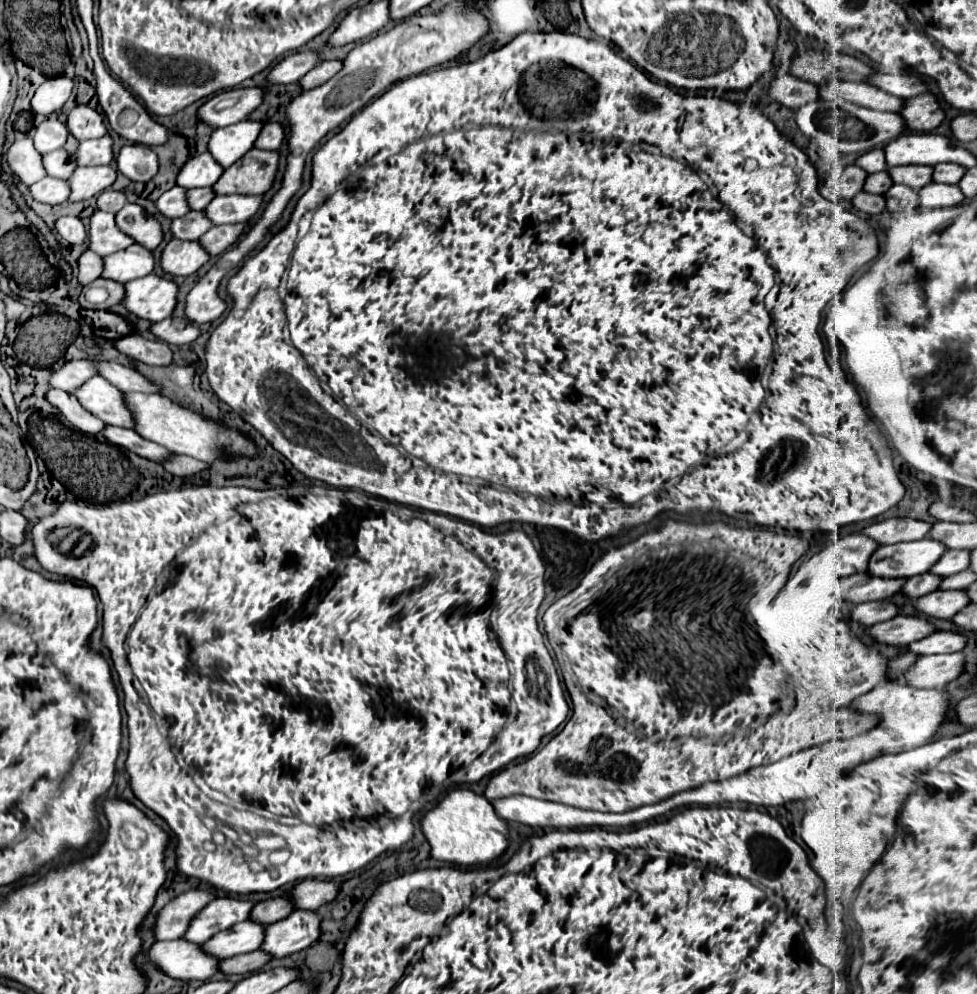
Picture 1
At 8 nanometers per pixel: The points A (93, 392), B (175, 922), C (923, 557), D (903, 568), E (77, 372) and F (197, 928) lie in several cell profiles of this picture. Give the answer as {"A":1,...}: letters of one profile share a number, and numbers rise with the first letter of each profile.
{"A":1,"B":2,"C":3,"D":3,"E":4,"F":5}

